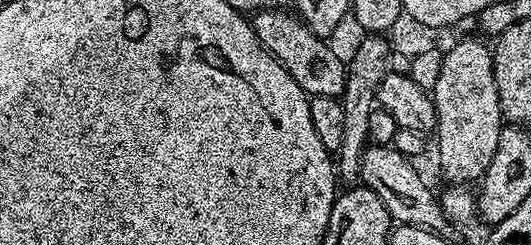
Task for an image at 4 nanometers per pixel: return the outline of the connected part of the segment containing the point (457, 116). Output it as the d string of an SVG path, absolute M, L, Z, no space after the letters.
M474 38L456 43L445 51L437 85L430 90L437 118L434 134L438 136L438 162L447 183L452 186L468 186L471 180L479 181L498 146L504 119L492 57L489 45L487 48Z

